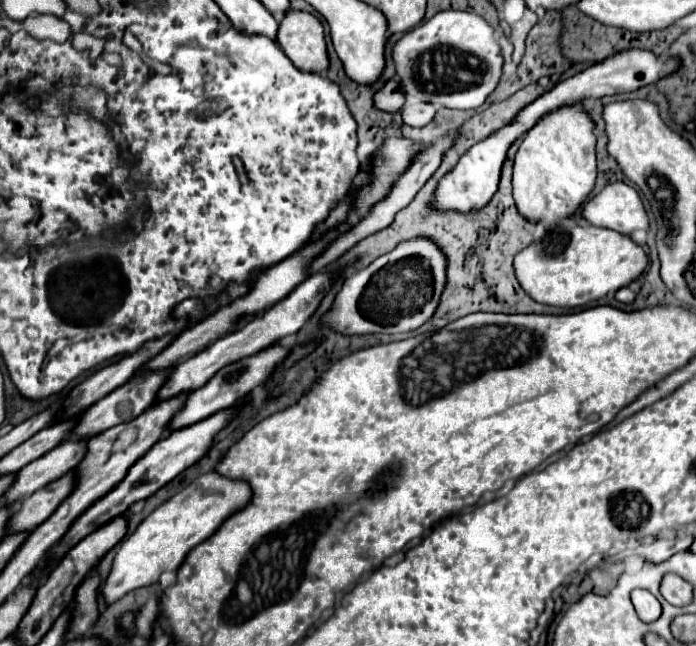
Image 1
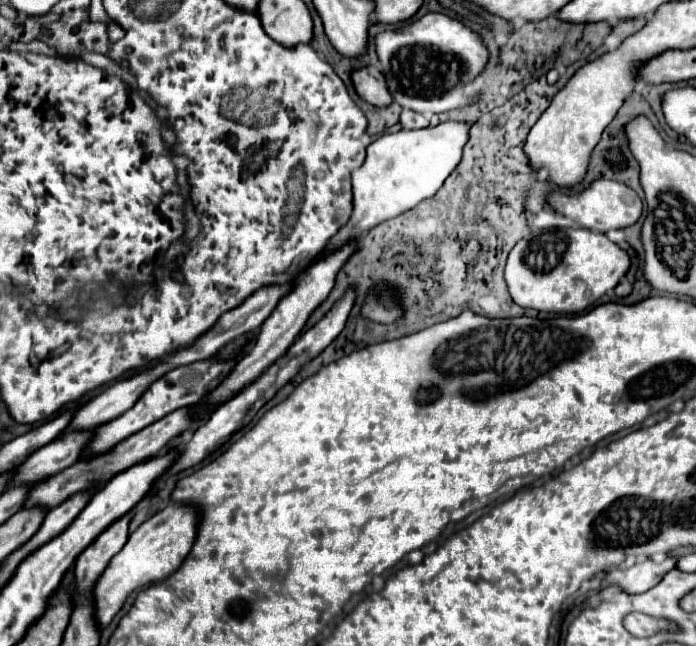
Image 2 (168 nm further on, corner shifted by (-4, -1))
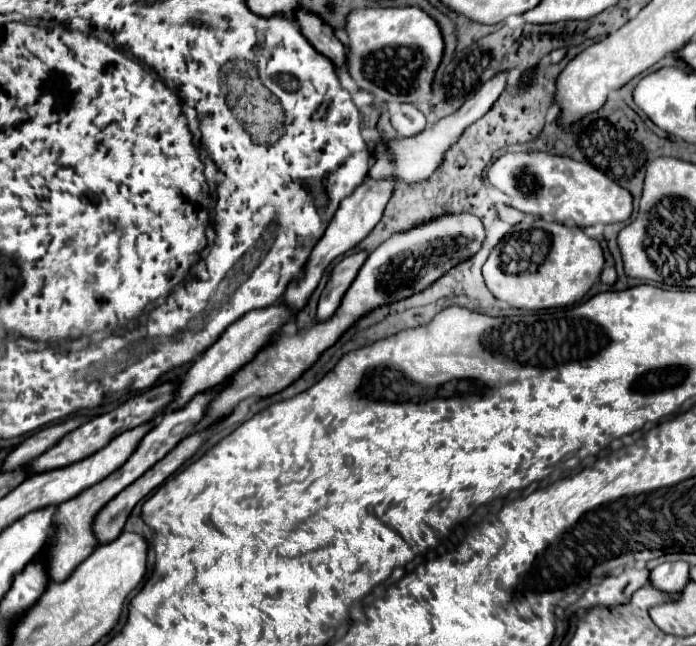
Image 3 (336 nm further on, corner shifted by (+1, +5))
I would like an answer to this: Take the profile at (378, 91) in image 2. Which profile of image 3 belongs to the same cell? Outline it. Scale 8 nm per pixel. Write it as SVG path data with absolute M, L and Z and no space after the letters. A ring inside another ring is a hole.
M297 8L295 10L295 20L301 26L303 36L325 56L329 56L333 60L333 64L343 64L345 62L345 46L335 38L333 28L325 22L321 22L321 18L305 8Z

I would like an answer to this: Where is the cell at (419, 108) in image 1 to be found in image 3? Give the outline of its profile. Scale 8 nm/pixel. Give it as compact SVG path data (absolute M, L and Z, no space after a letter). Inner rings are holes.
M403 104L391 112L391 126L397 130L399 136L411 138L411 136L417 136L423 132L425 116L417 108Z

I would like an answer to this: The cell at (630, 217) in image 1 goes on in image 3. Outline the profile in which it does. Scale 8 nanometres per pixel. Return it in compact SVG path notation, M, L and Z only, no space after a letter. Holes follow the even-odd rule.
M507 152L491 164L487 180L509 196L511 208L535 216L553 216L557 222L569 227L625 222L633 212L631 194L603 172L597 172L589 164L549 152Z

